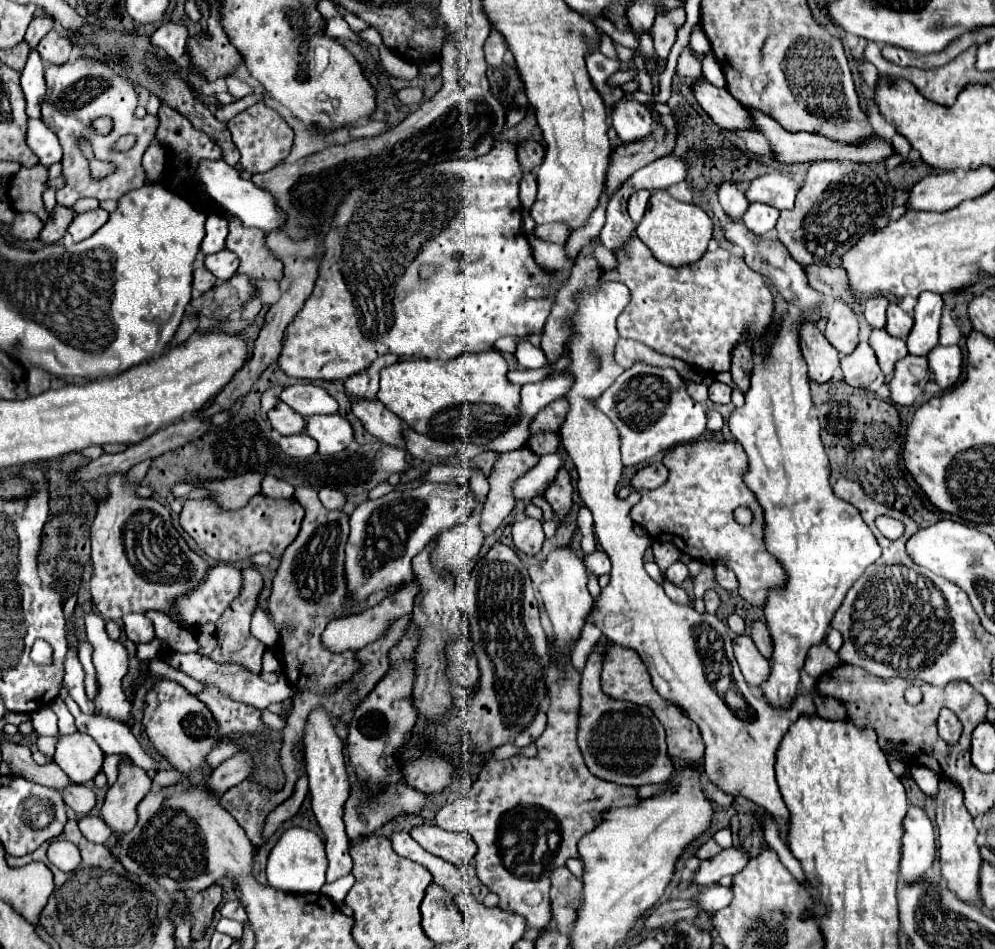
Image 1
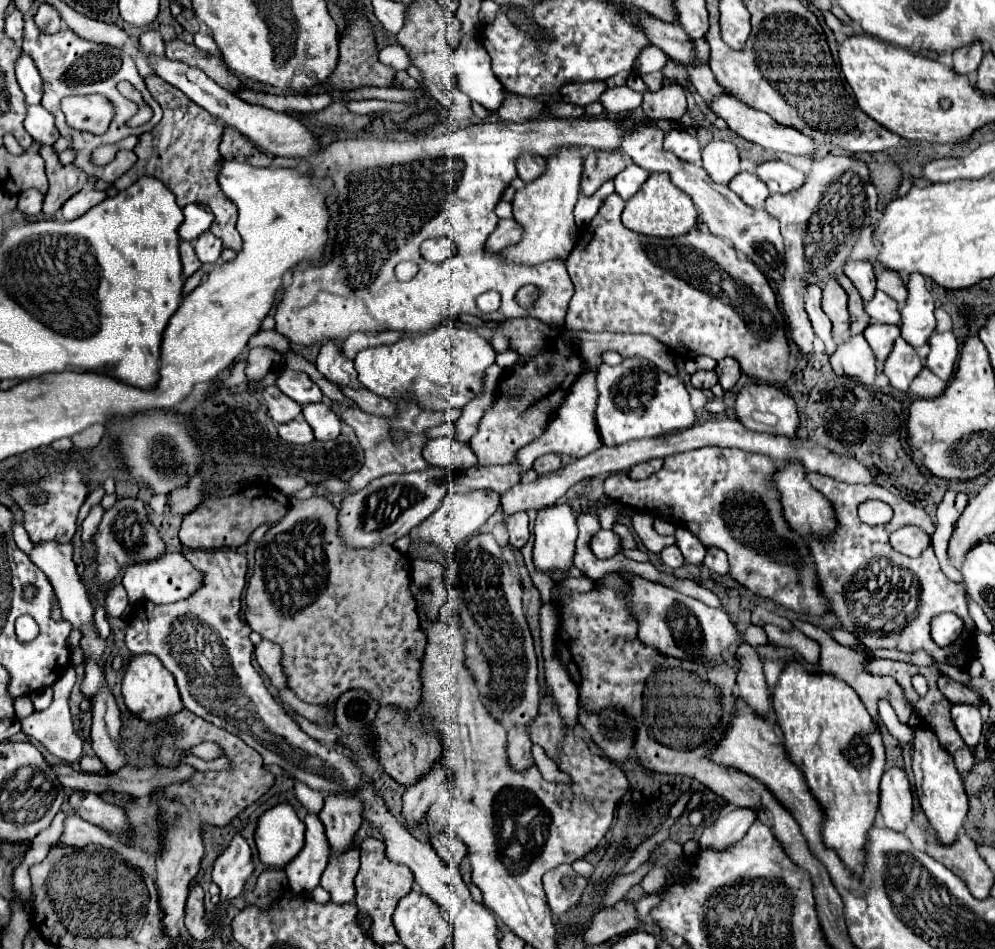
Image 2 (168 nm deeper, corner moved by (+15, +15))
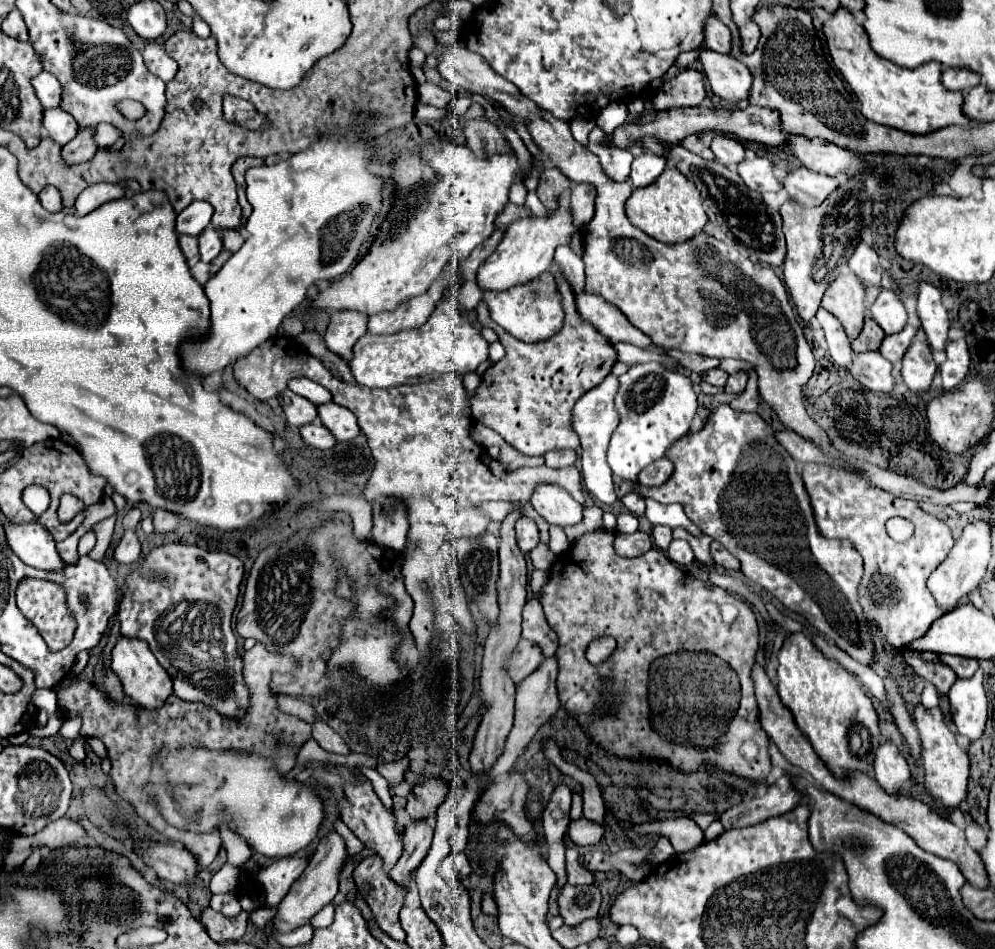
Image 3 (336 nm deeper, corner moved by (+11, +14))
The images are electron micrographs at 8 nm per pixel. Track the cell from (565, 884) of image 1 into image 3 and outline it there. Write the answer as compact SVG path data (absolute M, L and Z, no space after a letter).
M563 885L557 889L559 915L567 925L577 925L599 915L601 891L595 885Z

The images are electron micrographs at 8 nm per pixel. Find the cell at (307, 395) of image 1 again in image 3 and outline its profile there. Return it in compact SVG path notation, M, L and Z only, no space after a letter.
M295 377L289 381L289 389L305 399L309 399L311 403L315 405L323 405L323 403L329 403L331 401L331 395L325 387L321 387L319 383L311 381L311 379L305 379L305 377Z

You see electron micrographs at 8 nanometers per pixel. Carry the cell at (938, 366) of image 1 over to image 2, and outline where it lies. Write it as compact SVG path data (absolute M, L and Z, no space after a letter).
M953 332L933 334L929 340L929 346L931 346L931 352L927 356L927 368L933 370L939 378L949 380L959 354L957 338L953 336Z

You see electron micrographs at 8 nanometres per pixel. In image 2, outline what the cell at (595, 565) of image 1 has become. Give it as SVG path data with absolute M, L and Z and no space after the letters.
M601 530L591 540L591 550L597 558L611 558L623 550L621 538L613 530Z

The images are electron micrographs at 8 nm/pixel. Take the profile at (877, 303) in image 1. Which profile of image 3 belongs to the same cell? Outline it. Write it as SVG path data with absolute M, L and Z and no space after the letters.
M865 243L857 245L855 253L849 259L849 269L859 277L861 283L871 285L871 287L881 287L881 269L879 269L879 259L877 253L867 247Z

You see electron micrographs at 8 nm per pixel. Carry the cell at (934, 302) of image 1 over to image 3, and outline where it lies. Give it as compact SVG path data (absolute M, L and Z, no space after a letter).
M929 283L919 285L917 315L921 319L921 329L925 331L931 349L943 351L945 343L947 343L949 317L947 317L947 309L941 303L941 293L937 287L933 287Z

